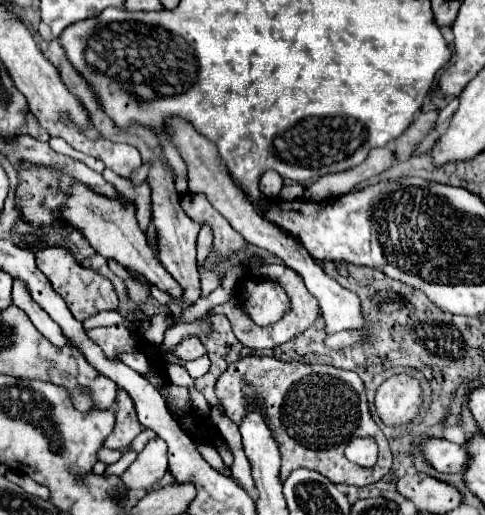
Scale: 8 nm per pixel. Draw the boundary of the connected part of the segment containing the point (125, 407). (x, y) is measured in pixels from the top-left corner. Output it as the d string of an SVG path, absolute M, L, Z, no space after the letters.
M118 390L114 414L116 414L116 426L114 426L112 434L104 440L104 446L110 450L118 450L118 448L130 444L130 440L134 440L134 436L138 436L142 432L142 426L138 424L138 418L134 416L132 400L122 390Z

